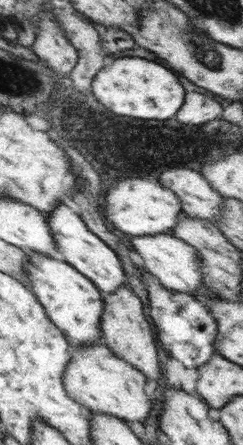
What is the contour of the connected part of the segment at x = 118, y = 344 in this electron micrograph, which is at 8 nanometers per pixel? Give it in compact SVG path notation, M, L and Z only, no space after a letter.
M126 286L119 287L112 293L102 294L104 307L101 315L101 327L105 347L114 352L116 357L138 369L144 377L158 383L159 379L164 376L164 369L162 363L160 365L158 361L157 343L152 334L152 327L144 316L142 301Z

